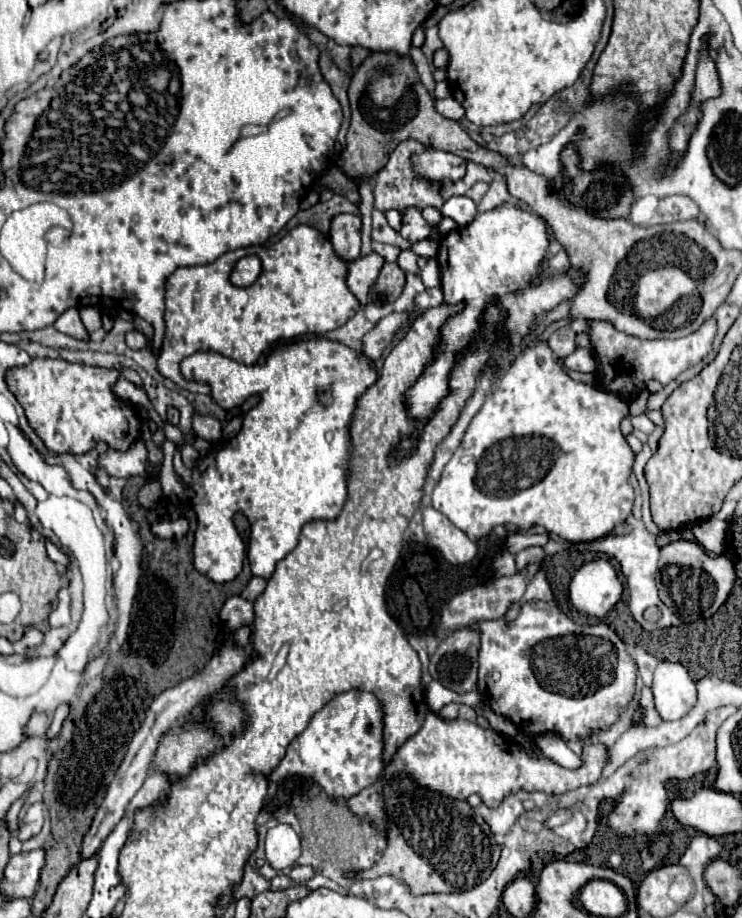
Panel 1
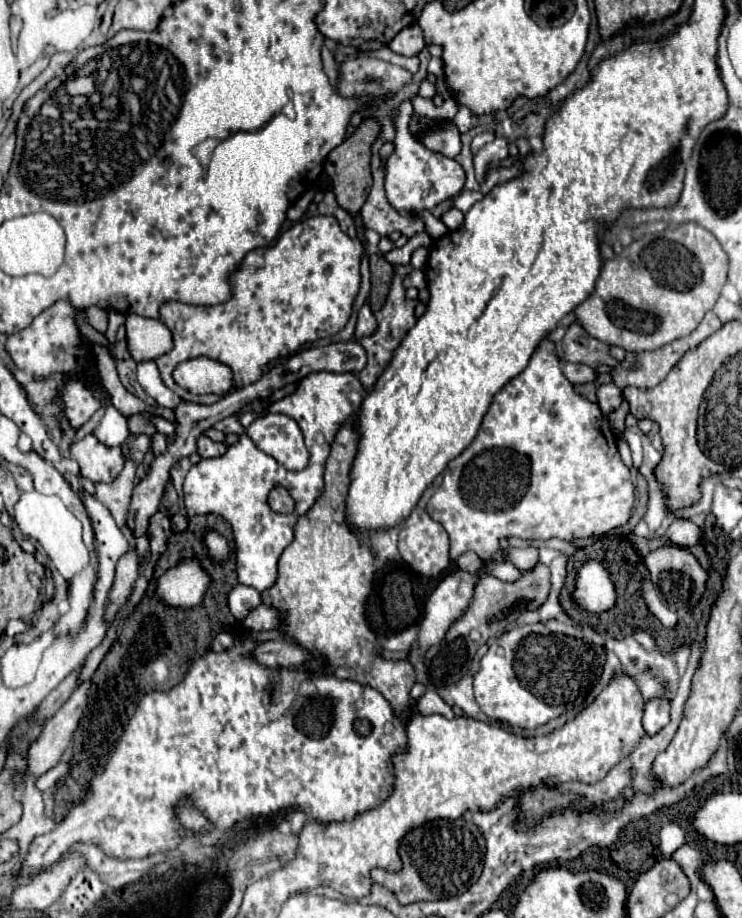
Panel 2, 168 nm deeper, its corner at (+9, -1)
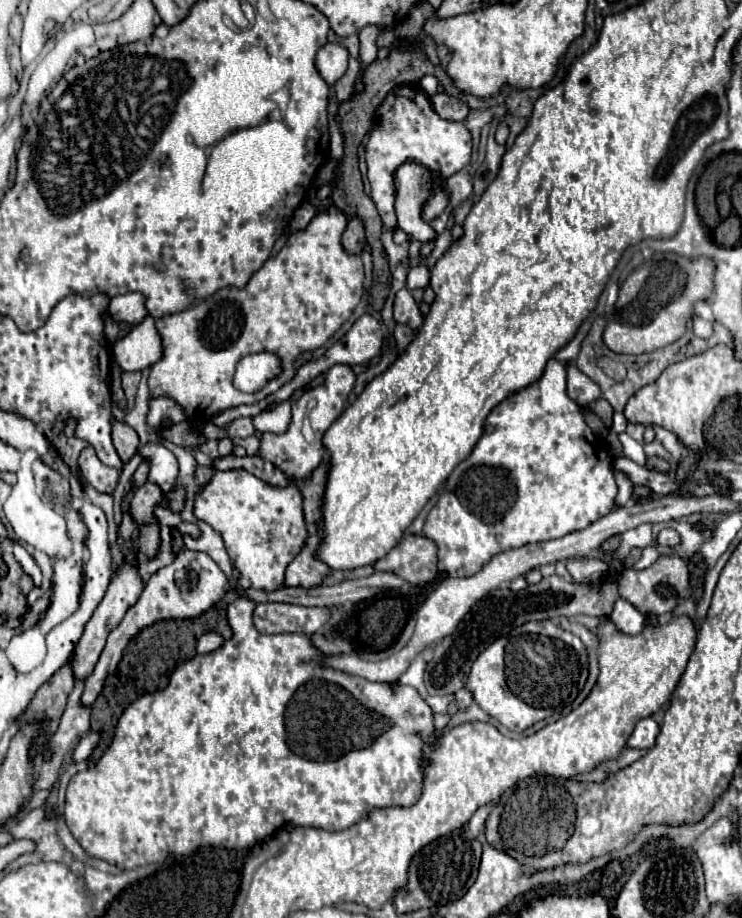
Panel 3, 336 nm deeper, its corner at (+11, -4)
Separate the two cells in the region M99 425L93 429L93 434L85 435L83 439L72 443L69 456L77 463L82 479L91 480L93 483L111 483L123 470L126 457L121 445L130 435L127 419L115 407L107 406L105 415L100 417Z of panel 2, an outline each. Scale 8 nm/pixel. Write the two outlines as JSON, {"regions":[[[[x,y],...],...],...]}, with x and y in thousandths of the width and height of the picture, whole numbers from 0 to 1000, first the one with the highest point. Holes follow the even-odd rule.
{"regions":[[[[148,441],[135,456],[133,463],[125,467],[125,474],[143,487],[162,487],[175,474],[171,456]]],[[[125,473],[97,483],[93,497],[104,504],[111,522],[150,526],[166,512],[170,498],[164,487],[143,487]]]]}

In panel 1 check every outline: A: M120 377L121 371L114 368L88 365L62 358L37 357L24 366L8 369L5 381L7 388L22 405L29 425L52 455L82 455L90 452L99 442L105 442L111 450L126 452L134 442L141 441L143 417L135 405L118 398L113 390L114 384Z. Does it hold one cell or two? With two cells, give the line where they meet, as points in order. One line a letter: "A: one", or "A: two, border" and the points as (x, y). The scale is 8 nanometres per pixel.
A: one

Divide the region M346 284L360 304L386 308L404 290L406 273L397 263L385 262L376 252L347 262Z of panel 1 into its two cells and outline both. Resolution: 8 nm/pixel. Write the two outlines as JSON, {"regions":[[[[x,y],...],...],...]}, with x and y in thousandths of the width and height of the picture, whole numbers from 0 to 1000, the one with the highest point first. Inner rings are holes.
{"regions":[[[[507,275],[468,285],[466,309],[488,333],[497,330],[497,314],[507,306],[518,288],[518,282]]],[[[519,285],[511,301],[497,314],[497,330],[520,336],[530,331],[544,316],[547,297],[535,286]]]]}

